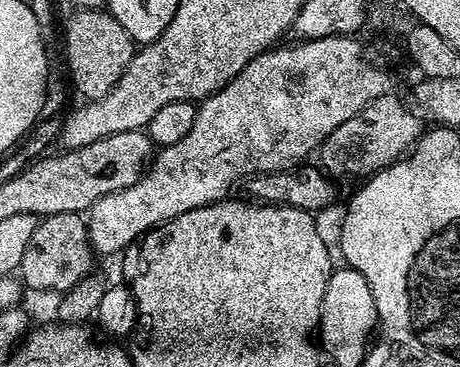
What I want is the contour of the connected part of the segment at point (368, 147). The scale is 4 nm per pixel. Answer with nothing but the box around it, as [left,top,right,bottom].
[318,94,425,178]

